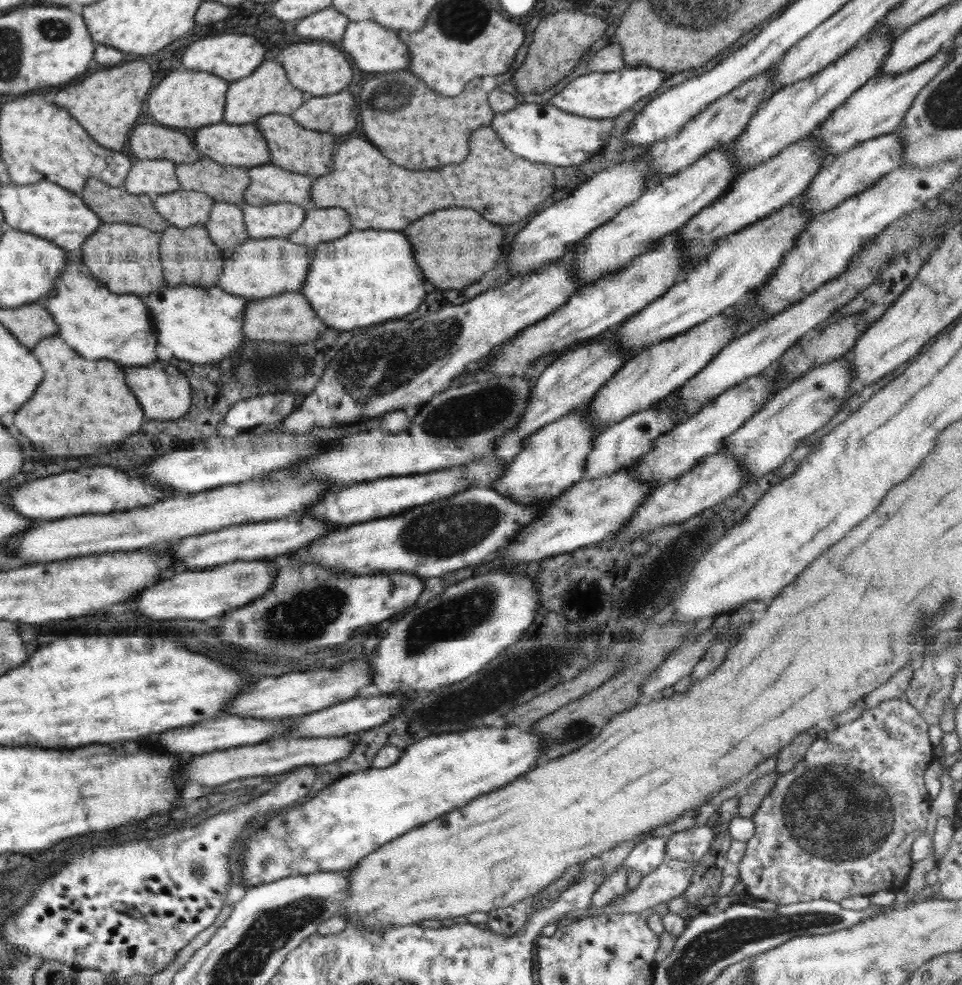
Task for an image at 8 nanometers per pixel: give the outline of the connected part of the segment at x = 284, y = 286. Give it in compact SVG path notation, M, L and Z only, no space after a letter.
M249 238L224 257L218 286L224 292L246 300L261 300L302 289L313 259L311 248L290 242L287 238Z

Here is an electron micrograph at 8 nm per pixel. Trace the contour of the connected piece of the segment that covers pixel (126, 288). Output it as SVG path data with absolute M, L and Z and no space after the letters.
M104 223L90 236L83 250L83 264L92 277L100 279L108 290L120 295L130 294L144 298L164 286L159 242L161 233L149 228L128 223Z

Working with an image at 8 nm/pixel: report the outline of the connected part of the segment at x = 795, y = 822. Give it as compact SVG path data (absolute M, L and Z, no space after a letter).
M892 698L882 701L877 706L865 710L862 715L834 730L829 730L826 738L814 740L804 760L798 762L786 774L778 774L768 796L764 798L761 806L754 812L752 822L755 832L746 842L745 854L737 864L739 867L739 881L745 884L746 893L773 902L776 905L790 905L810 900L826 900L840 903L848 896L870 896L880 891L896 893L904 889L913 862L911 859L911 846L914 840L926 834L927 821L931 815L931 798L925 788L924 773L929 765L936 759L933 745L928 739L929 724L920 716L920 713L904 698Z

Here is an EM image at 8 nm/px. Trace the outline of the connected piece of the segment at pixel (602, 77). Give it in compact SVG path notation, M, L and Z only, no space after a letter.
M626 68L620 72L591 72L577 77L556 93L551 99L552 105L564 112L591 119L606 119L618 116L635 106L643 98L649 99L664 84L666 76L652 68Z

